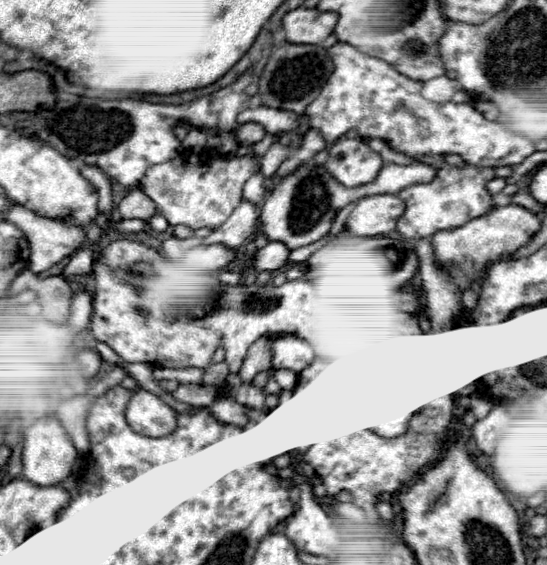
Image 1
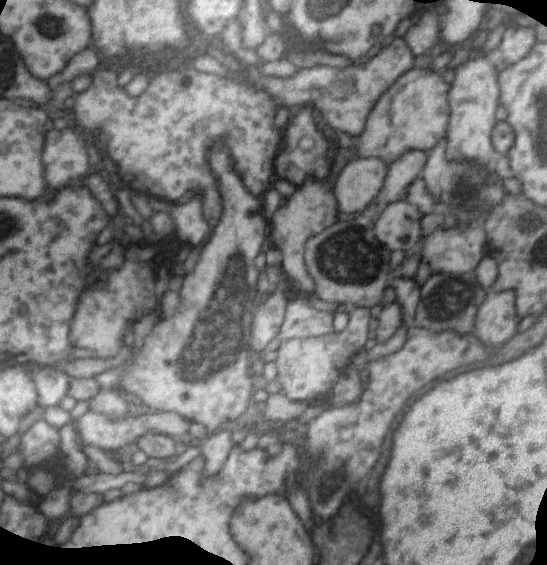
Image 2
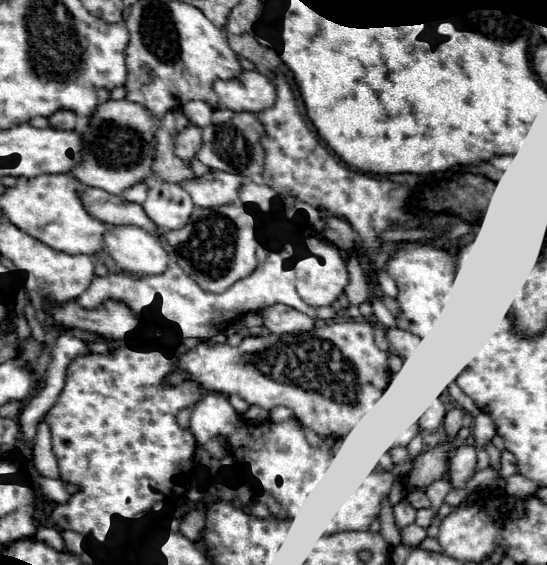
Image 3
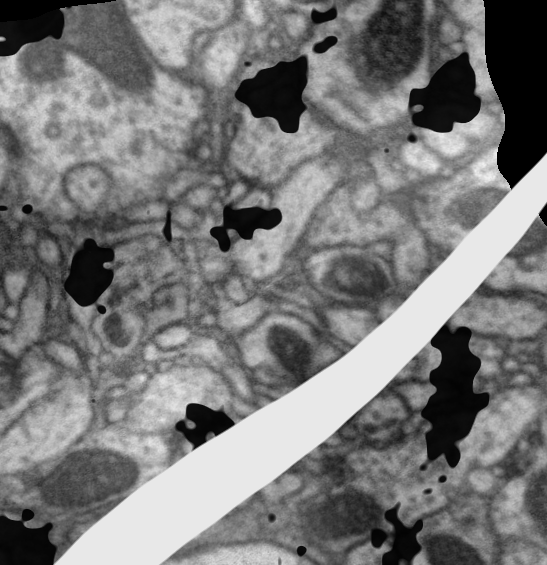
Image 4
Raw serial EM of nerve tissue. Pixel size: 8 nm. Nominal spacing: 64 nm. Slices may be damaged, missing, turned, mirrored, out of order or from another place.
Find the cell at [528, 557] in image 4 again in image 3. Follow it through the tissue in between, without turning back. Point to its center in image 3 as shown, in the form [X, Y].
[105, 8]

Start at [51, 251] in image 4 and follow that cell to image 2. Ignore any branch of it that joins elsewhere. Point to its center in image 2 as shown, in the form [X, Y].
[80, 390]

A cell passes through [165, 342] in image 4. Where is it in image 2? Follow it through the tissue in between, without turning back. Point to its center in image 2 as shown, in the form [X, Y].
[269, 318]

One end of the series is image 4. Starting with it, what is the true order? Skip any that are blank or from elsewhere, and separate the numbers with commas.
4, 1, 2, 3

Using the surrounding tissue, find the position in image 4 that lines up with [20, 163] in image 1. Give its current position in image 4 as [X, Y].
[22, 458]

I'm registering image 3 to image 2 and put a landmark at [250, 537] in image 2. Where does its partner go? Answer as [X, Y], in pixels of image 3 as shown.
[540, 324]

